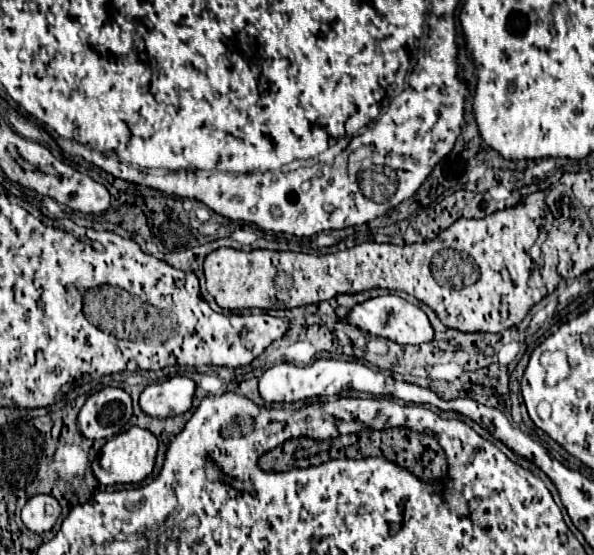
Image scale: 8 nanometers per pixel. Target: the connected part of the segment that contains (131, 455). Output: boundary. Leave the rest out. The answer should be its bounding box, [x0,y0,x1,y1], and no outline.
[91,427,157,485]

